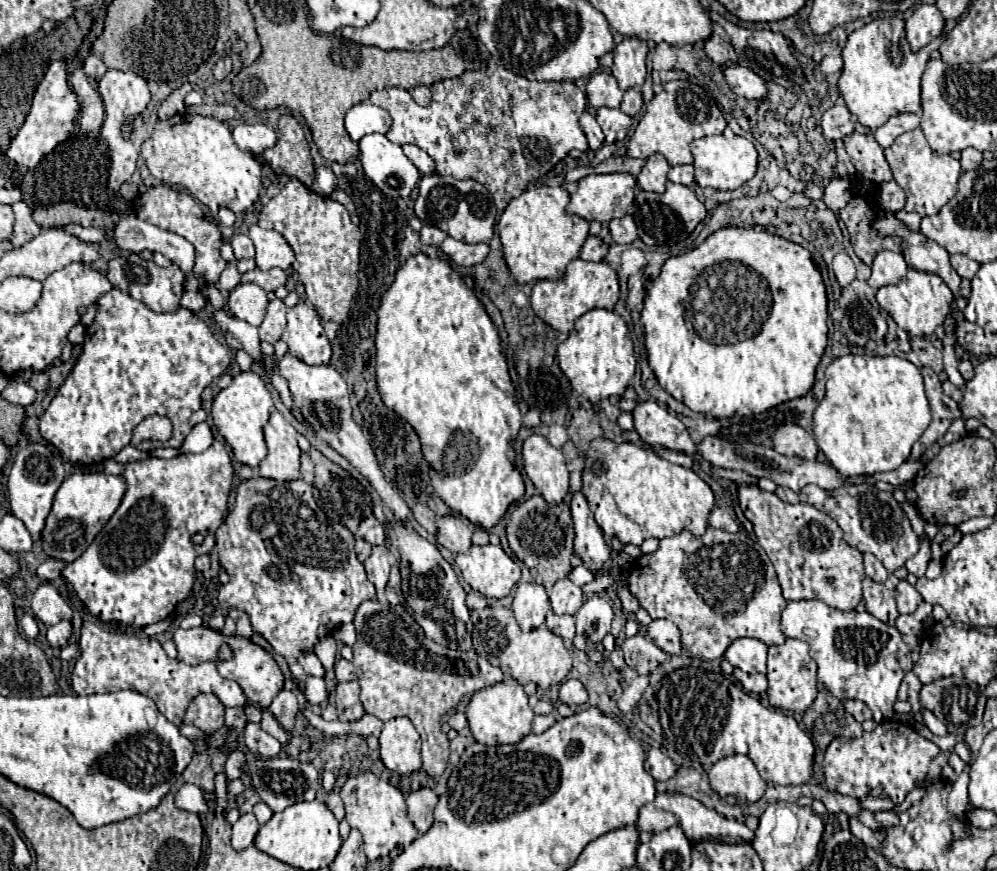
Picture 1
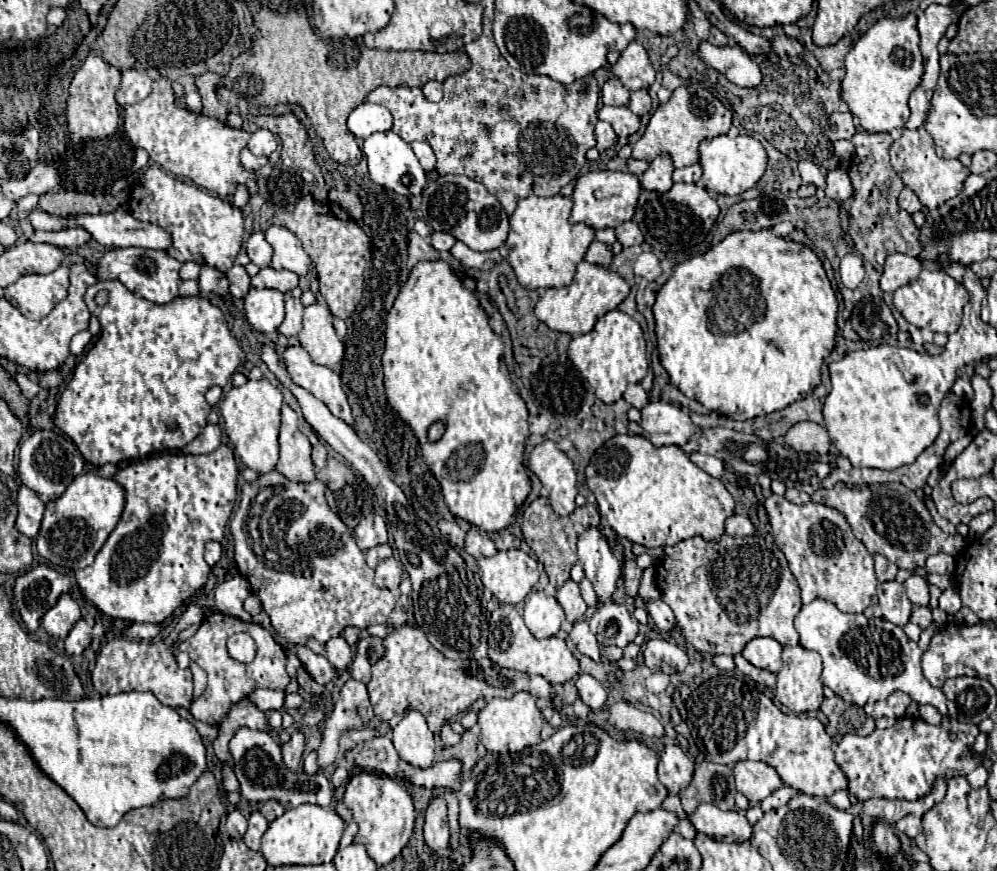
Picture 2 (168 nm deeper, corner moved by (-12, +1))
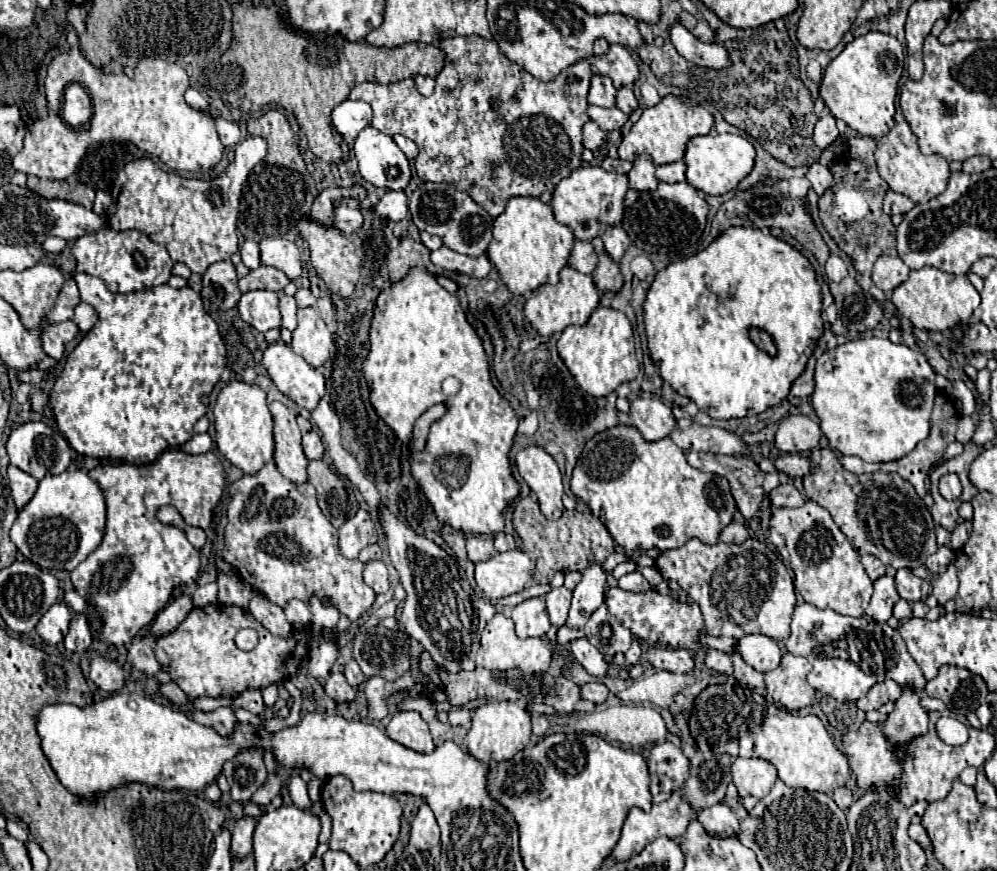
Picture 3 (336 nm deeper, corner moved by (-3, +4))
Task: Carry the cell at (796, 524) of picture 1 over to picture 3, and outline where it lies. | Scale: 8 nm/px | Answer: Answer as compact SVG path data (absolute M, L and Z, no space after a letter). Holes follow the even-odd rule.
M805 501L801 507L777 507L769 521L769 541L779 551L783 563L793 569L795 591L819 609L833 609L841 615L861 617L869 605L873 583L867 577L859 553L835 525L829 511L815 501Z

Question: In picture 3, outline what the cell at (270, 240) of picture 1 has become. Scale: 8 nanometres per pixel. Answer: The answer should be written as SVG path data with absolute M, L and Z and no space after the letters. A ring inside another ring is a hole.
M265 237L259 245L263 265L281 269L289 279L297 279L301 275L301 253L293 241L283 237Z

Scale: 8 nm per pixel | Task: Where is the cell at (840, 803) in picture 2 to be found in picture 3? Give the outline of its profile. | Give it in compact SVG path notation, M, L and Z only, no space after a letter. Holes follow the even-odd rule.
M839 787L839 789L835 789L835 791L833 791L833 799L835 799L835 803L837 803L843 811L849 809L849 805L853 803L851 789L847 789L847 787Z

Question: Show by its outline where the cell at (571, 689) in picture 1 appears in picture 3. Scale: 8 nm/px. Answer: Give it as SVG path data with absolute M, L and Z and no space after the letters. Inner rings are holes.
M585 683L581 687L581 699L587 699L587 701L593 701L593 703L603 703L607 699L607 687L603 683Z

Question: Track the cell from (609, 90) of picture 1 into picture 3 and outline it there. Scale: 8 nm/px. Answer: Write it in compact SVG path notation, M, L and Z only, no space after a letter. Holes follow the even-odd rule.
M593 75L591 89L589 89L589 103L599 107L615 107L615 95L617 89L613 87L613 81L605 75Z

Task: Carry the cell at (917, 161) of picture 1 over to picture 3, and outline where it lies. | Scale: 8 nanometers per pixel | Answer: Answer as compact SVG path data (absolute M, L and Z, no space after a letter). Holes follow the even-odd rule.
M907 121L895 123L895 127L877 141L875 161L879 167L879 175L887 181L887 185L897 193L907 195L915 203L927 203L929 199L943 193L951 175L949 163L941 155L923 155L919 151L917 137Z

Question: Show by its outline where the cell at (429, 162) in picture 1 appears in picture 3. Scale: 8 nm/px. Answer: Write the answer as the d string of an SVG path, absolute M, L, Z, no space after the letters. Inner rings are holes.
M393 135L393 139L395 139L395 143L399 145L399 149L407 155L409 161L419 155L419 149L417 149L417 145L415 145L411 139L407 139L407 137L403 137L403 135Z

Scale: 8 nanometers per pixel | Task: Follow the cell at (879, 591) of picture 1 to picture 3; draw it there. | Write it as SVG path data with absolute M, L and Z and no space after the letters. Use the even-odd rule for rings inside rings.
M879 577L875 581L875 593L871 597L869 615L875 621L887 621L893 615L893 605L899 601L899 593L895 589L893 577Z

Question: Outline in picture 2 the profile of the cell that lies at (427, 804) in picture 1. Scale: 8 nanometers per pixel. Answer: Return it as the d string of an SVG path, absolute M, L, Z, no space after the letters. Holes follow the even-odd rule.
M442 796L434 798L426 810L424 824L424 840L432 850L440 850L448 846L448 810Z

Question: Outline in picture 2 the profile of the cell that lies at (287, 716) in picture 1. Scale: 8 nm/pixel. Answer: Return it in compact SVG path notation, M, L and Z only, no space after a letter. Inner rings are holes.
M294 732L290 742L286 742L282 746L282 760L284 766L292 772L302 768L302 752L304 752L304 734L302 732Z

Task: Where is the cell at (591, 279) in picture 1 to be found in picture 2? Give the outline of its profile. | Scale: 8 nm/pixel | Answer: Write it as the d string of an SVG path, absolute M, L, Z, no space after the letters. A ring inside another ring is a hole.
M586 260L578 264L574 282L566 288L548 288L544 296L538 300L534 314L540 322L544 322L554 332L566 332L572 336L586 334L594 328L596 320L602 318L606 312L618 308L618 304L628 296L628 284L612 270L606 270L596 264L588 264Z

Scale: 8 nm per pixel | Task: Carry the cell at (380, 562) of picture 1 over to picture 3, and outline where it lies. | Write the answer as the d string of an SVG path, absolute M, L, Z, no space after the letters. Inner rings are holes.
M371 561L365 565L363 581L375 591L375 593L387 593L389 581L387 581L387 567L383 561Z

